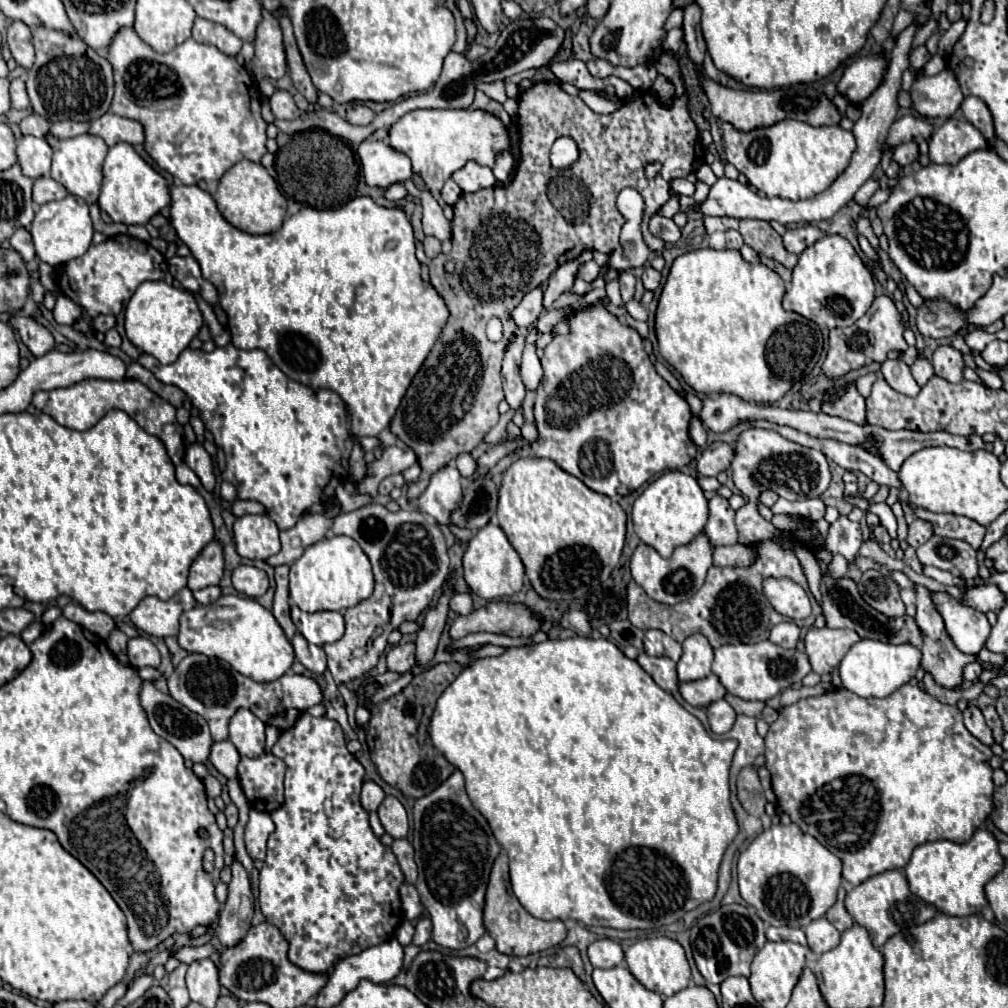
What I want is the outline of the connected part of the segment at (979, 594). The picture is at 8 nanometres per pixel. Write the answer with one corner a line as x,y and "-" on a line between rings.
988,584
988,586
976,586
976,588
964,588
964,604
980,610
980,612
988,612
988,610
1000,610
1006,604
1004,594

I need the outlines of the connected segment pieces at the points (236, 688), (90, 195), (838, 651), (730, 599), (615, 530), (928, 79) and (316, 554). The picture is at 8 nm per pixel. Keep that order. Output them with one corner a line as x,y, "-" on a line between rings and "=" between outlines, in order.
188,654
176,666
174,674
168,678
168,688
170,688
170,694
174,700
184,704
190,712
200,714
208,722
208,726
212,730
212,738
216,742
228,740
230,718
240,708
252,710
262,722
266,722
268,726
280,728
280,732
284,732
286,728
294,726
294,720
298,720
298,716
302,712
306,712
310,706
320,704
324,700
324,692
322,692
320,684
310,676
288,672
280,680
260,684
260,682
254,682
248,676
236,672
224,660
218,660
218,658
212,658
206,654
=
82,134
66,140
58,140
56,136
48,136
48,144
54,150
52,156
52,178
66,186
66,190
74,196
84,198
88,204
94,204
100,194
100,184
102,184
102,164
108,152
106,142
100,136
92,134
=
810,628
804,636
804,652
806,652
814,672
828,674
834,668
838,668
844,654
858,640
860,640
860,636
854,630
=
762,540
752,544
756,550
756,562
746,568
732,568
732,566
712,566
708,570
708,578
704,586
688,600
678,602
674,606
660,604
652,600
634,580
628,582
628,620
640,628
650,630
658,628
666,632
670,638
684,642
690,634
704,634
710,640
712,648
722,644
756,644
768,640
770,630
786,620
780,616
766,600
762,592
764,578
790,578
794,582
804,582
804,590
810,594
806,576
802,572
800,560
794,554
794,548
782,548
778,540
=
518,458
516,462
512,462
512,466
504,472
504,478
502,478
502,484
500,484
500,490
498,490
498,504
496,510
496,516
498,516
498,522
500,522
500,528
504,530
506,538
510,540
510,544
514,546
514,550
520,554
524,566
526,566
526,574
534,586
534,590
546,598
546,600
574,600
578,596
584,596
586,592
590,590
602,590
602,584
610,578
614,566
618,564
620,560
620,554
622,554
622,548
624,548
624,534
626,534
626,514
624,510
620,508
618,502
612,502
608,496
604,494
598,494
594,490
590,490
584,482
580,482
576,476
564,472
558,464
554,464
552,460
546,460
546,458
=
950,70
936,76
922,76
912,84
914,110
926,118
950,118
962,104
964,96
=
348,536
324,538
304,550
290,566
290,598
304,612
346,610
366,600
374,590
374,576
368,556

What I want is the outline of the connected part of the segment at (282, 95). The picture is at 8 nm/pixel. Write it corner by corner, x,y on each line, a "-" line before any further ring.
276,90
272,96
270,96
270,106
272,106
272,112
276,118
284,118
284,120
292,120
292,118
298,118
302,112
298,110
298,106
294,104
294,98
290,92
286,90

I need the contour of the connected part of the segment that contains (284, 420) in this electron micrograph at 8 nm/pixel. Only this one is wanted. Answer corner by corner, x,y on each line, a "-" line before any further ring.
232,344
214,352
186,348
174,364
162,366
154,356
140,354
138,362
160,382
178,386
188,394
192,406
200,412
206,428
214,434
216,446
226,454
226,472
222,478
236,484
238,498
256,500
268,508
268,516
280,530
288,530
316,502
334,498
334,488
348,480
348,458
352,440
348,432
344,404
340,396
324,388
308,388
288,378
262,350
240,350

